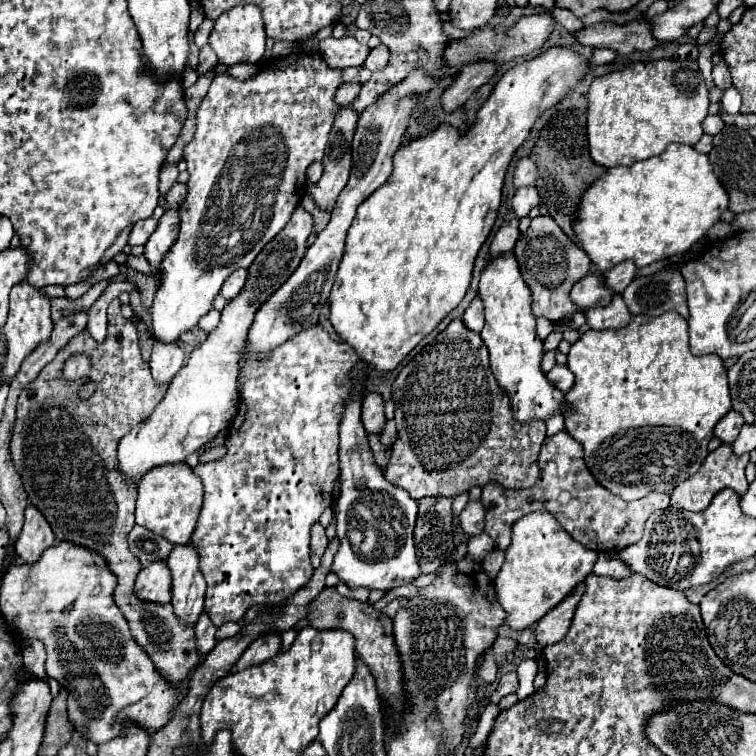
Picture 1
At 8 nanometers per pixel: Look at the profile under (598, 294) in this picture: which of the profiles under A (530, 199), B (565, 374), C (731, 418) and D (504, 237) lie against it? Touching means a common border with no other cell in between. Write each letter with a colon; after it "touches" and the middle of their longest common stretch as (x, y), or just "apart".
A: apart
B: apart
C: apart
D: apart

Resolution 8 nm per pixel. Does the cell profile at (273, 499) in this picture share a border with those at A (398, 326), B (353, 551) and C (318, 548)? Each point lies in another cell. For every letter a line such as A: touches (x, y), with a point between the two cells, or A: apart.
A: touches (352, 348)
B: touches (338, 433)
C: touches (309, 545)

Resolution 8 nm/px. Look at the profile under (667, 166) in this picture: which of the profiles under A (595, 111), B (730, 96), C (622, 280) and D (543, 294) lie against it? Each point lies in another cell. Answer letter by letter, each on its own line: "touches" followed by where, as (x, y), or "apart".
A: touches (652, 156)
B: apart
C: touches (619, 263)
D: touches (586, 254)

